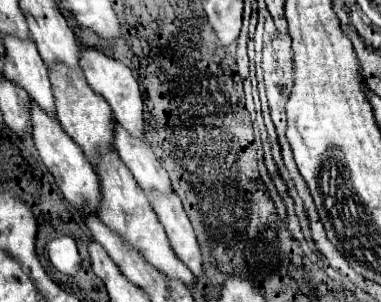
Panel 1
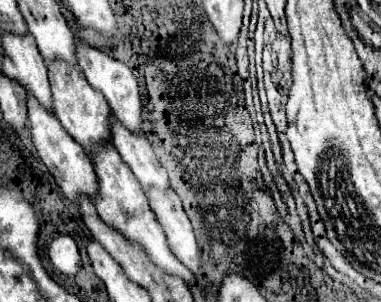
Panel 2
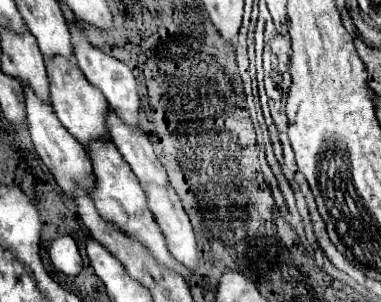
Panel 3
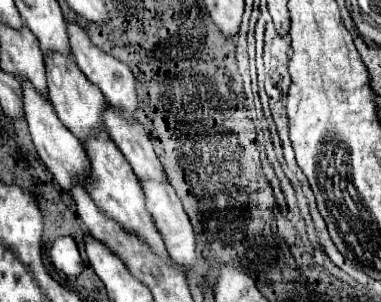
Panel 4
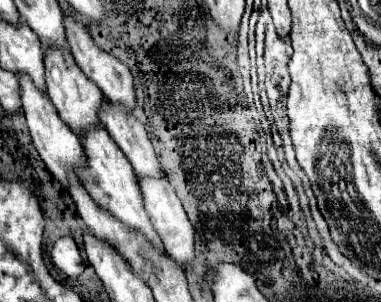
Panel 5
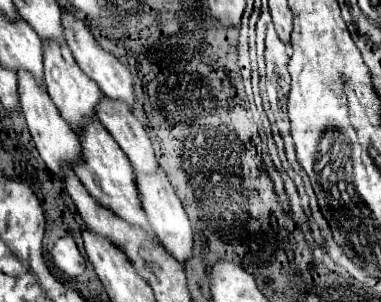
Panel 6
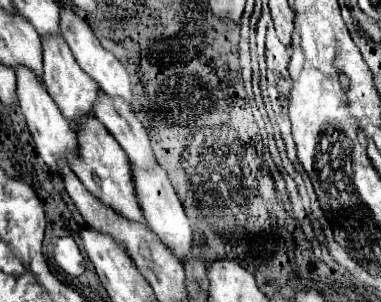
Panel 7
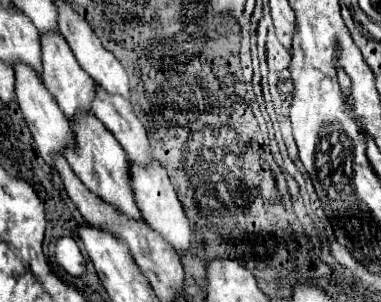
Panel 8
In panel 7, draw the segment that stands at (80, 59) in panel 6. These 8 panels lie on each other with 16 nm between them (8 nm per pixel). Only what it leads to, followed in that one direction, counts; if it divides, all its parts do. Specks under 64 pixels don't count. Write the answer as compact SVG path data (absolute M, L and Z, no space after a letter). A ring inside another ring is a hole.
M60 6L60 12L62 12L62 16L60 16L60 26L64 28L64 40L66 40L66 44L70 46L70 50L72 50L72 54L74 54L76 62L80 64L80 68L82 68L82 70L100 86L100 90L106 92L108 96L112 96L112 98L118 96L118 98L124 98L124 100L132 102L132 82L130 82L130 74L128 74L128 70L124 68L124 64L120 64L120 60L116 60L114 54L106 52L106 50L100 46L100 42L98 42L96 36L92 34L90 26L88 26L82 18L78 18L70 8Z

